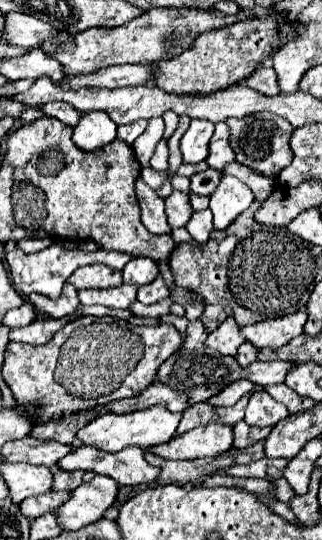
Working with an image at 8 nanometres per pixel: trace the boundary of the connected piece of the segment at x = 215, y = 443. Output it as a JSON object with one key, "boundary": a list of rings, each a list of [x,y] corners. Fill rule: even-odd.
{"boundary":[[[202,425],[172,437],[168,443],[154,445],[148,451],[162,459],[200,459],[216,457],[232,447],[232,427],[226,425]]]}

